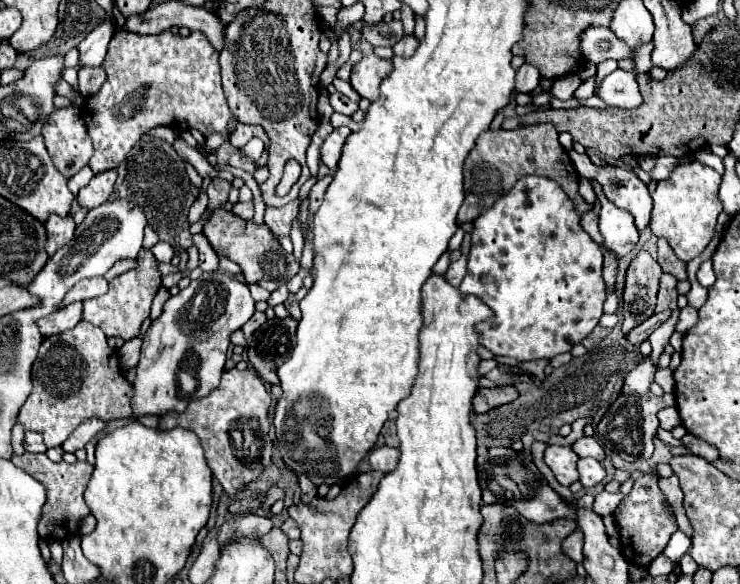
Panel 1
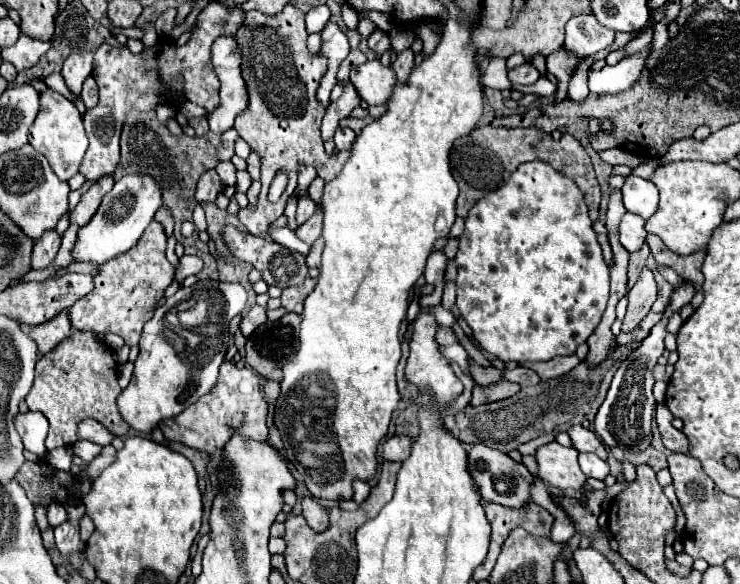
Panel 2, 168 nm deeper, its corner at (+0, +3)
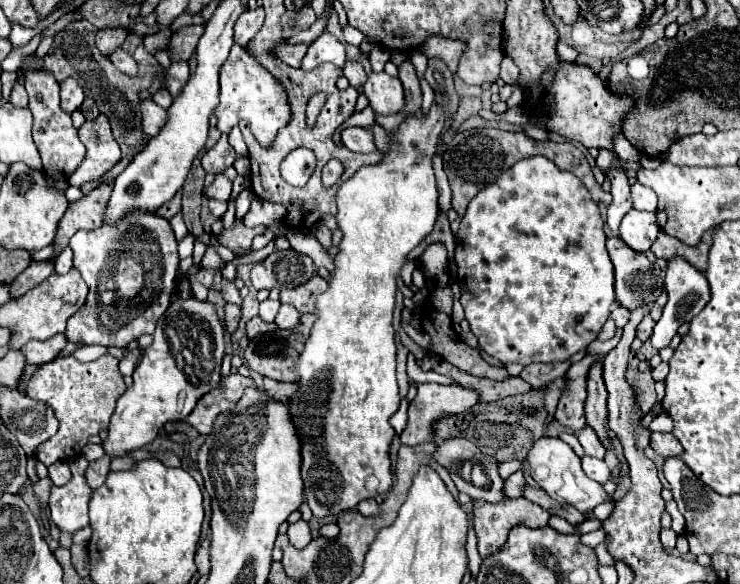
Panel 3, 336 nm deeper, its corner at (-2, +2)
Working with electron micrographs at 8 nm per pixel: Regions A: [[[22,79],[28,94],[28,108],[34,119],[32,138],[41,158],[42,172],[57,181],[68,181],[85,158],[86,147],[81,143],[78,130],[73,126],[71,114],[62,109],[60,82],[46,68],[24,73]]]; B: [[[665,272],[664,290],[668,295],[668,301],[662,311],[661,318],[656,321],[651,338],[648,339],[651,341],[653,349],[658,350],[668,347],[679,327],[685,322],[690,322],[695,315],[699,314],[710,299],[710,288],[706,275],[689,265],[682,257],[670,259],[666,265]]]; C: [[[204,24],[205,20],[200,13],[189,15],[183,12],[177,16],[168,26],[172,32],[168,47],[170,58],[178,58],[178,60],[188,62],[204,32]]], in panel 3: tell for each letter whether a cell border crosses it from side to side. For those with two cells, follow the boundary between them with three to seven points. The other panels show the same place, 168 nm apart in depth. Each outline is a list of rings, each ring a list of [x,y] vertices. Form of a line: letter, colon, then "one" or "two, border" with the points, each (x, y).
A: one
B: one
C: two, border (203, 25), (201, 23), (185, 25), (172, 33)

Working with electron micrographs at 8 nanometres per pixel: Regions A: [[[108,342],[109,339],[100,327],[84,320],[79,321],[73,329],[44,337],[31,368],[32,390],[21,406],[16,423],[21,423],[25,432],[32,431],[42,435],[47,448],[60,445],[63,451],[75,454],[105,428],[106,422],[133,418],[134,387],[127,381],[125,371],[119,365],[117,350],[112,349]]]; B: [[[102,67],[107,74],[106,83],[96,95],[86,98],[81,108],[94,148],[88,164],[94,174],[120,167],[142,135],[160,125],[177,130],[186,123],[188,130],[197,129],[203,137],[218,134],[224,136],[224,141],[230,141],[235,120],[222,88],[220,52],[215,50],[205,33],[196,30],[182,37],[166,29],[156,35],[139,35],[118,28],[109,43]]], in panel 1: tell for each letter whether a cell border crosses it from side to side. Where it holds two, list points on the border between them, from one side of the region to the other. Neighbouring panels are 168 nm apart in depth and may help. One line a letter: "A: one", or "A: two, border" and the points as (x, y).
A: two, border (106, 421), (94, 416), (87, 418), (60, 446)
B: one

